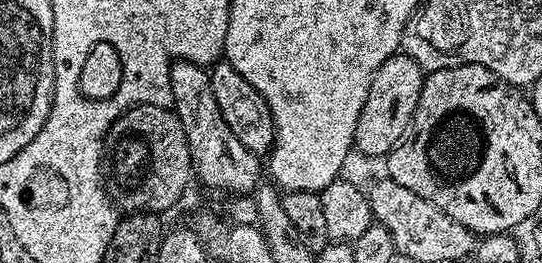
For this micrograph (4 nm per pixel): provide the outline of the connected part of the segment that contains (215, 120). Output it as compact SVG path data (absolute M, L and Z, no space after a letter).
M184 61L174 62L171 67L172 110L176 111L183 129L187 133L189 152L193 162L194 176L205 187L214 187L217 191L230 193L249 193L262 182L261 162L258 156L231 133L227 121L223 121L223 113L219 113L219 104L215 101L215 93L211 93L209 71L204 67Z

